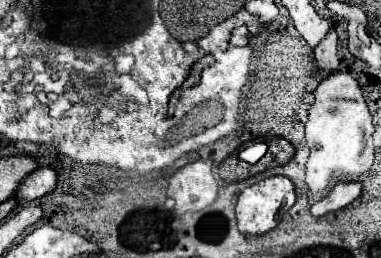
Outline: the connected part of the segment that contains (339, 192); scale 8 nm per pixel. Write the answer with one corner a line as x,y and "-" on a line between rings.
338,183
324,199
320,199
318,203
312,205
310,213
314,217
324,217
326,213
334,213
344,209
346,205
350,205
352,201
356,201
362,193
360,183

